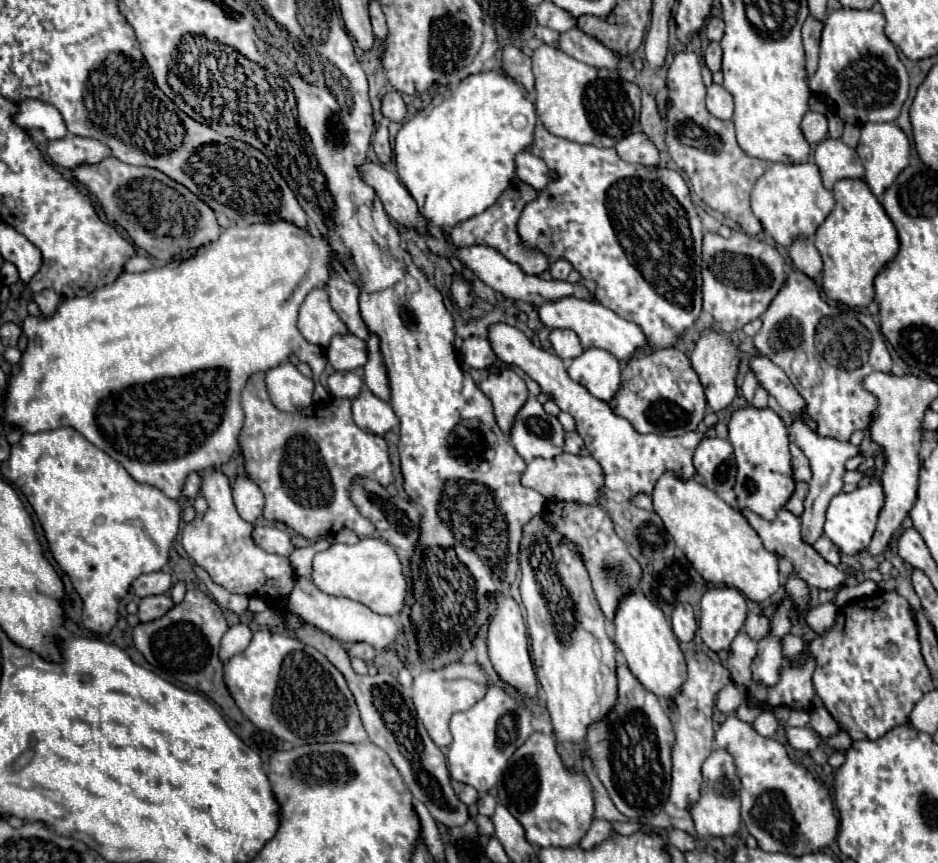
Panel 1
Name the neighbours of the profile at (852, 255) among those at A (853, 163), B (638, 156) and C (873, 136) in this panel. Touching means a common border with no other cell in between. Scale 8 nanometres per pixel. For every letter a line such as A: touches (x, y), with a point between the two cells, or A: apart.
A: touches (845, 178)
B: apart
C: touches (870, 189)

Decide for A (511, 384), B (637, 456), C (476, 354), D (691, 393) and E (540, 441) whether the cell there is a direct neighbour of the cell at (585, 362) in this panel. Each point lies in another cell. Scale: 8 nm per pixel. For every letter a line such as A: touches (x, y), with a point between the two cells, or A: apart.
A: apart
B: touches (583, 386)
C: apart
D: touches (619, 382)
E: apart

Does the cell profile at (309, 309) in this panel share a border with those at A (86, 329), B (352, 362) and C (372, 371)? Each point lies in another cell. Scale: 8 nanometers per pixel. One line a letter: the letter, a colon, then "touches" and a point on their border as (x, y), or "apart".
A: touches (297, 320)
B: touches (333, 336)
C: apart

